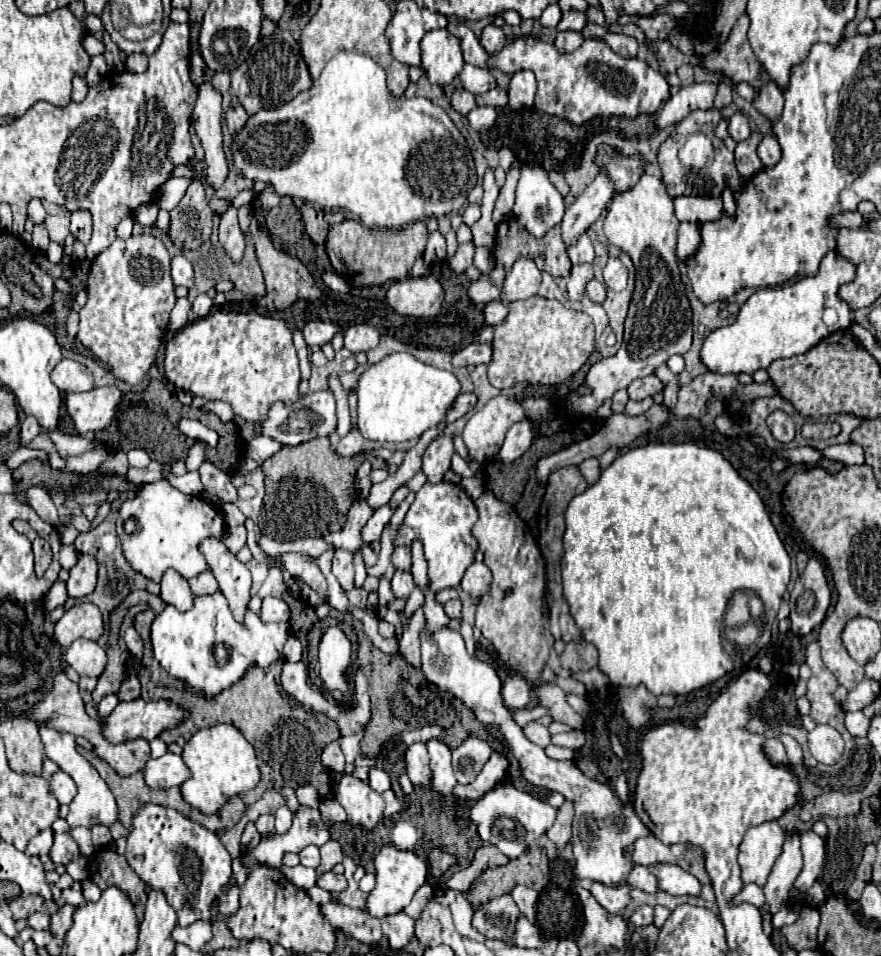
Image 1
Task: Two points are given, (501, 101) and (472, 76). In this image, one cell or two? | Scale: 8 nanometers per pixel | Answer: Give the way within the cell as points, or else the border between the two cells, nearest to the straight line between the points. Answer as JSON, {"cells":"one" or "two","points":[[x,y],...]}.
{"cells":"two","points":[[476,96],[486,93],[487,91],[493,90],[494,88],[498,87]]}

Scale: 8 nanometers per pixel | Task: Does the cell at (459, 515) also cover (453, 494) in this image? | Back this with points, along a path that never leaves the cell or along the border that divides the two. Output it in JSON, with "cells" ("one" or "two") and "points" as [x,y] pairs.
{"cells":"one","points":[[455,505]]}

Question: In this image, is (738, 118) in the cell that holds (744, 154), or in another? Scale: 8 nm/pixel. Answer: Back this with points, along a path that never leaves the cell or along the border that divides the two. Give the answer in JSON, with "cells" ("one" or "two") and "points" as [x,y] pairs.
{"cells":"two","points":[[737,143],[740,143],[741,141],[748,139],[753,133]]}

